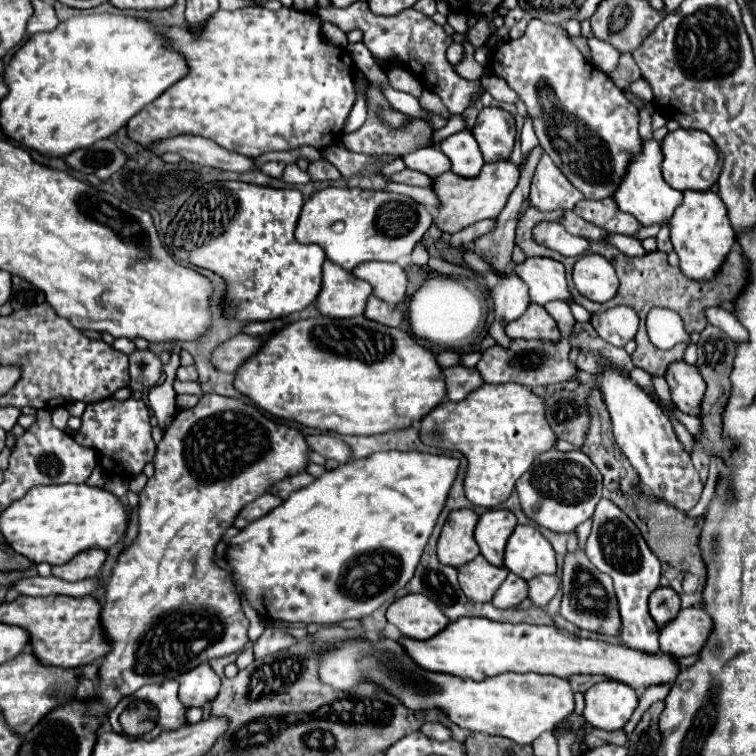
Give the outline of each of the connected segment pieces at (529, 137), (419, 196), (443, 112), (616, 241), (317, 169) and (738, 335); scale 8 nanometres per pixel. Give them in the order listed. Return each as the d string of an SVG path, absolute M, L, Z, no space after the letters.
M527 118L525 124L523 124L523 130L521 130L521 152L523 152L523 164L525 164L527 156L529 156L529 152L531 152L537 144L539 144L539 142L537 142L537 136L535 136L535 132L533 132L531 118Z
M391 182L391 184L387 184L383 190L409 196L409 198L417 200L419 204L423 204L427 210L435 208L435 194L431 192L431 188L417 188L417 186L409 186L409 184L393 184L393 182Z
M425 88L423 94L421 94L421 108L427 110L427 112L431 112L431 114L439 114L439 116L445 118L445 120L451 118L451 112L445 108L445 104L441 102L441 98L439 98L435 92L427 90L427 88Z
M609 234L607 242L615 246L625 256L643 256L643 246L635 236L623 236L623 234Z
M315 160L315 162L311 162L307 172L309 172L311 180L339 180L341 178L339 170L333 164L329 164L327 160Z
M711 308L711 312L707 312L707 320L713 324L713 326L719 326L723 328L737 344L741 342L747 342L749 334L747 330L743 328L743 324L737 320L735 314L723 310L723 308Z

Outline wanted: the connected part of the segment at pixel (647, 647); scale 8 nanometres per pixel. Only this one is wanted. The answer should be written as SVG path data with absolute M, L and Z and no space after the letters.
M601 500L597 504L597 510L593 514L593 528L591 534L587 538L585 544L585 552L589 556L589 560L605 574L609 574L613 578L613 586L615 586L615 594L619 598L619 616L621 616L621 638L623 644L629 648L639 648L643 652L657 652L659 650L659 630L657 624L653 622L649 608L647 608L647 598L653 590L659 588L659 578L661 578L661 564L657 560L657 556L649 550L647 542L643 540L639 528L635 528L635 524L631 524L631 518L623 512L619 512L619 508L615 508L615 504L611 504L611 500Z

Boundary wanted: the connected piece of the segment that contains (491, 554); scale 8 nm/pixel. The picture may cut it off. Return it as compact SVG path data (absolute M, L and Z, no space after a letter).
M487 510L475 528L475 540L481 554L495 566L503 566L503 552L511 532L517 526L517 518L511 510Z

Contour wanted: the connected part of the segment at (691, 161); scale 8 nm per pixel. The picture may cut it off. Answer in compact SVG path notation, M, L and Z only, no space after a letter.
M679 128L679 130L669 132L665 136L661 148L663 148L663 154L665 154L663 178L675 190L681 190L681 192L685 192L685 190L705 192L717 182L723 164L719 164L721 154L719 154L719 150L713 144L709 134L705 134L701 130L683 130L683 128Z

